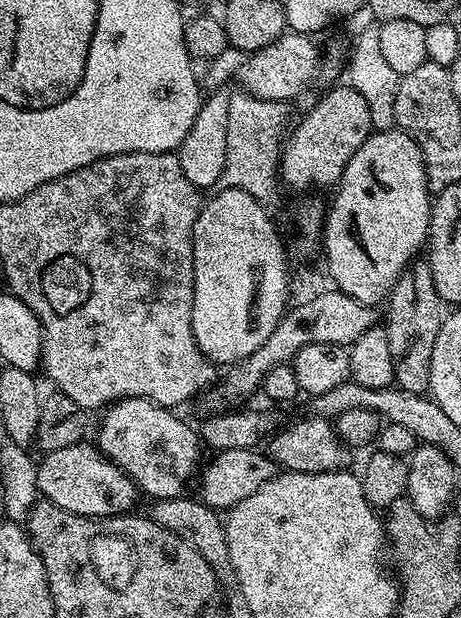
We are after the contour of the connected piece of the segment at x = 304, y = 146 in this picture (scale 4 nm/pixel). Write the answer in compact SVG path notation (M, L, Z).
M343 82L340 88L329 89L293 128L281 148L279 172L282 183L284 180L299 192L306 188L330 189L338 185L345 174L345 166L349 166L349 158L361 150L373 131L365 98L361 98L361 94L357 94L357 90L347 82Z

